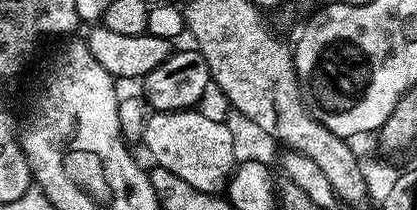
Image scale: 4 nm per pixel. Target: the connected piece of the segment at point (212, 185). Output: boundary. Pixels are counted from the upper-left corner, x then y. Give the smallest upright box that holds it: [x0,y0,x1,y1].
[143,110,237,193]

